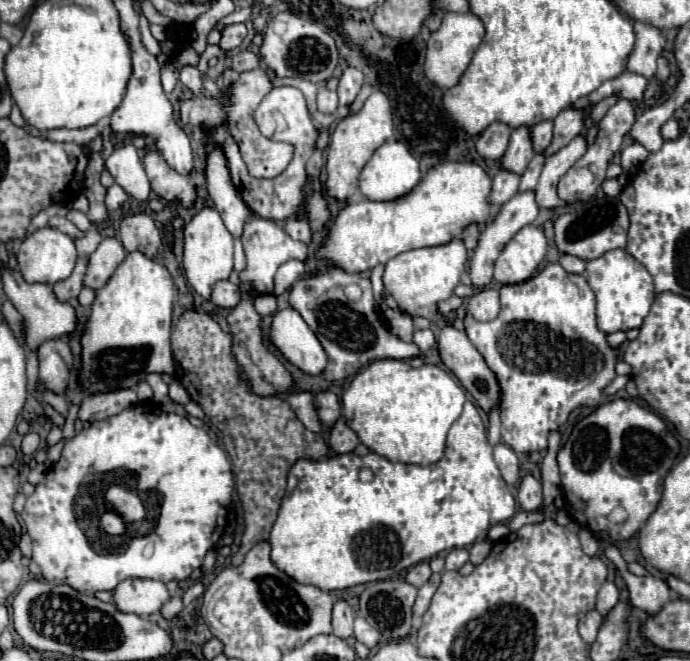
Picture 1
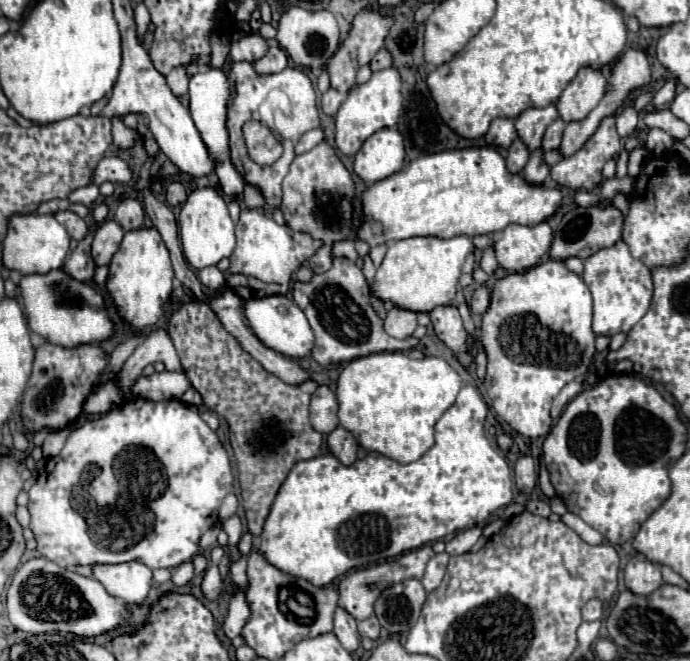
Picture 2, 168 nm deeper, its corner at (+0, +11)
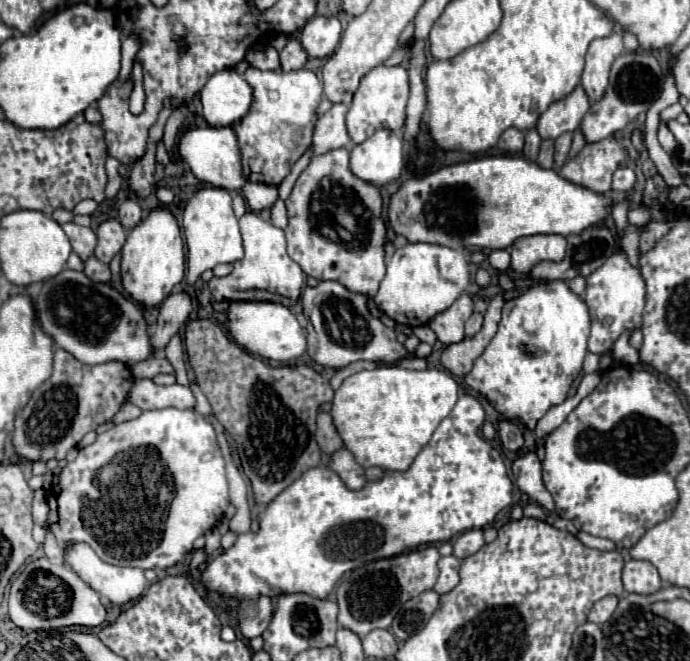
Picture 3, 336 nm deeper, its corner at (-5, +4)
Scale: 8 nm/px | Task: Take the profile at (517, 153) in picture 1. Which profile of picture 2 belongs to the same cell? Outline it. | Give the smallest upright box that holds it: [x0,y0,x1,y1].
[514,104,558,152]

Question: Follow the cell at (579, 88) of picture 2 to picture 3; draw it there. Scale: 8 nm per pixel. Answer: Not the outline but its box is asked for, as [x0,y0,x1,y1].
[581,33,623,103]

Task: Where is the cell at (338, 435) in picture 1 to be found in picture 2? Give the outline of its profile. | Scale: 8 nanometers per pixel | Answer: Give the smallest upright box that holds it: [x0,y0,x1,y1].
[328,426,358,466]

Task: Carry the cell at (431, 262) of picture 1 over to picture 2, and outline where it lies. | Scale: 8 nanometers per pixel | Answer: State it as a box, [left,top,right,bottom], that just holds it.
[370,236,474,312]

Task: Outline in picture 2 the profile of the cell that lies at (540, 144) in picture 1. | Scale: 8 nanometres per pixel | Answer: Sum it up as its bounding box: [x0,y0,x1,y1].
[542,118,566,152]

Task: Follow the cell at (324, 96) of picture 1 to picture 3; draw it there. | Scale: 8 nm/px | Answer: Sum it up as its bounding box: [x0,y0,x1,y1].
[313,103,351,155]

